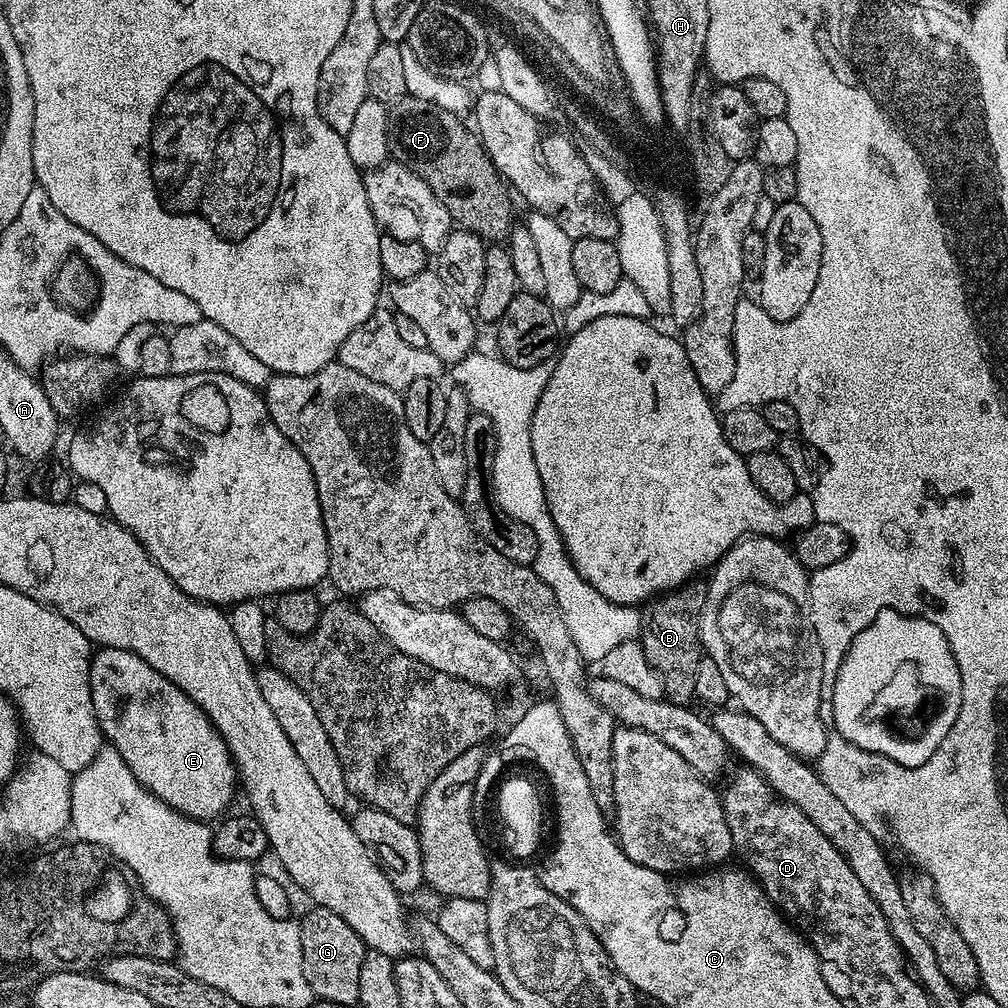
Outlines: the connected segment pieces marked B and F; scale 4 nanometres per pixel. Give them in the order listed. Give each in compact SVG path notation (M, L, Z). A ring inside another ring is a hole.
M689 582L672 592L651 601L642 627L638 643L644 647L646 658L662 678L664 699L672 704L691 705L696 700L694 681L698 675L698 662L702 655L700 642L700 611L706 606L707 583Z
M407 95L403 100L396 101L390 108L390 115L388 118L388 146L391 155L395 157L399 163L405 164L411 172L418 174L418 178L422 178L426 182L426 186L430 186L430 190L434 190L438 202L442 202L442 206L446 206L446 210L452 214L453 221L455 221L463 231L473 232L485 242L507 241L508 235L512 232L514 227L514 221L512 221L513 197L510 195L509 185L506 183L504 177L500 175L500 171L494 166L494 162L488 157L488 152L484 149L484 144L480 140L479 135L477 135L469 125L468 129L463 122L464 120L461 119L459 115L451 113L450 110L444 110L442 107L435 105L434 102L420 100L418 97Z

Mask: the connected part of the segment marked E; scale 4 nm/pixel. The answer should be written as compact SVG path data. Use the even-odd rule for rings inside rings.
M101 647L91 655L89 684L103 739L122 754L122 762L130 766L134 778L138 778L146 791L153 792L162 802L192 820L212 822L229 811L228 803L238 792L238 773L232 755L210 718L182 690L178 690L174 682L158 674L154 666L142 662L142 658L130 650Z

